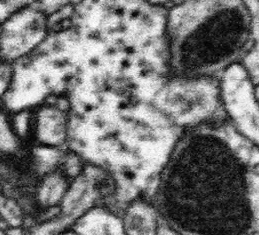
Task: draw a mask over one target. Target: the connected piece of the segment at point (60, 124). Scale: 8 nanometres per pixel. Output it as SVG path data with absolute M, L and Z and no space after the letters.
M42 104L34 115L32 138L37 144L51 147L66 144L70 118L70 113L62 112L56 105Z

